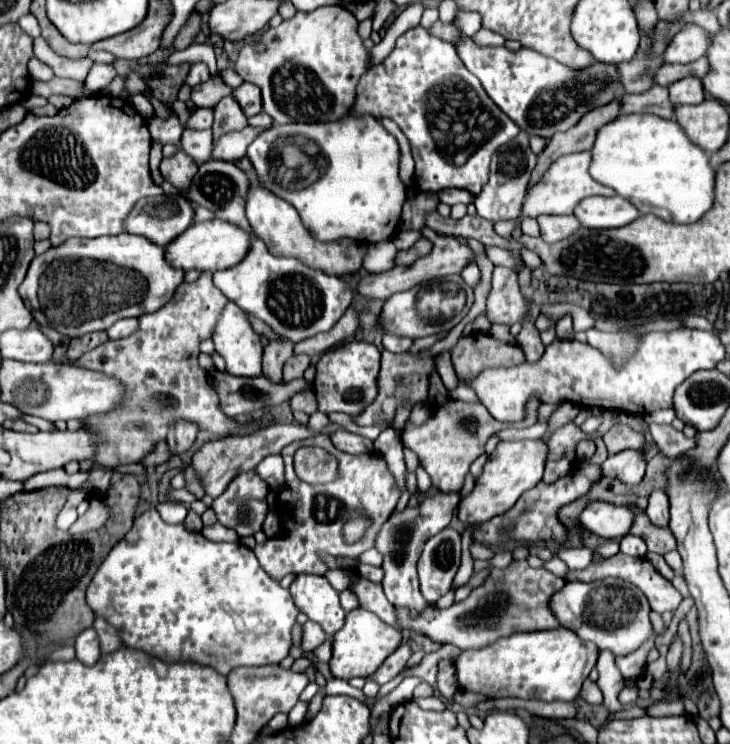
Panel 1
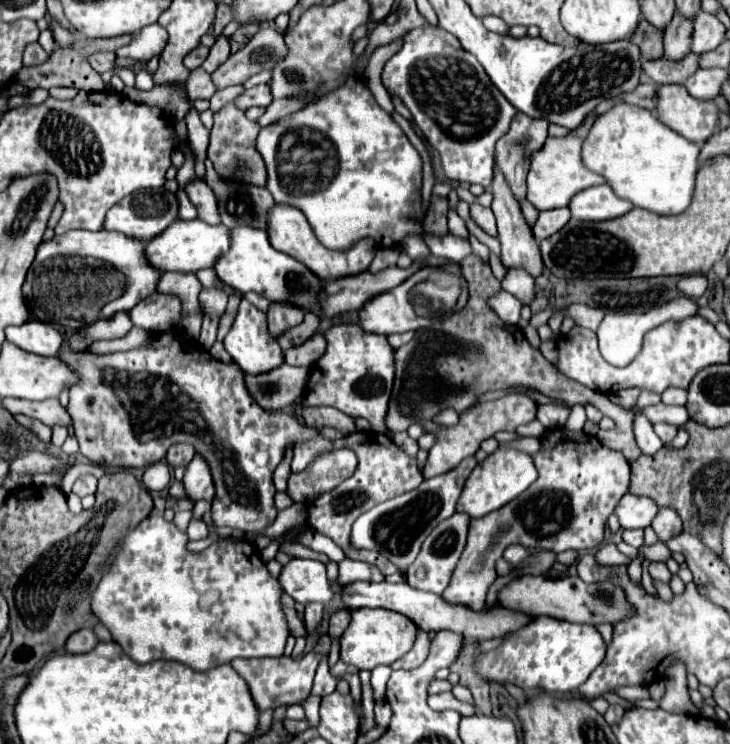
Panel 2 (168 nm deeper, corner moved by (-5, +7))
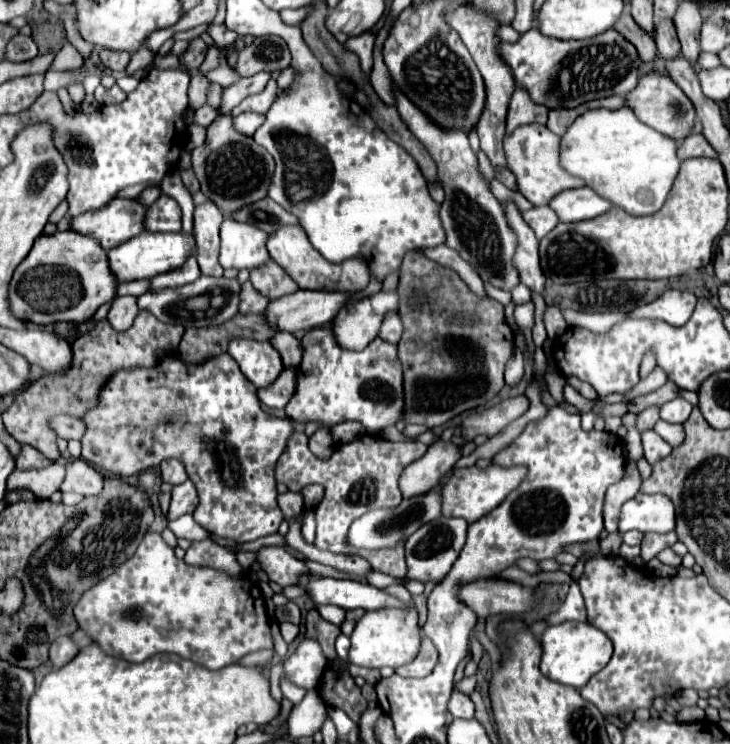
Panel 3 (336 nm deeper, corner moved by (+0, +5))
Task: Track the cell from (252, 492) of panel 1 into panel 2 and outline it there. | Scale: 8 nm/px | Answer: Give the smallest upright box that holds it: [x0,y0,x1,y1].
[58,328,318,532]

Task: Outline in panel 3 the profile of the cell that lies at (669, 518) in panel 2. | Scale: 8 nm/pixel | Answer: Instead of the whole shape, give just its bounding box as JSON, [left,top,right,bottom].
[641,532,677,562]

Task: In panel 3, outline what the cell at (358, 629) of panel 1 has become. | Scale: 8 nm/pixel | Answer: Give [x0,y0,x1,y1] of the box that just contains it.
[349,604,421,668]

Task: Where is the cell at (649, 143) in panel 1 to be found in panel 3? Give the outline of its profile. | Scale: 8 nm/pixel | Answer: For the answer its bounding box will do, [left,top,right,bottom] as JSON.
[559,106,681,216]

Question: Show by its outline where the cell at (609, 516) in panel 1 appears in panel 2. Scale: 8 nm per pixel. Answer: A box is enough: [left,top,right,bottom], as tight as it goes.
[614,494,658,528]

